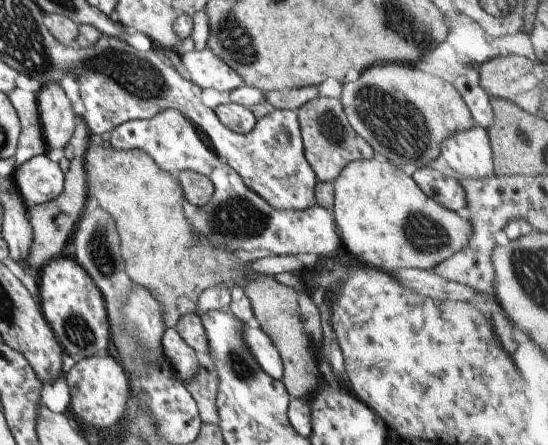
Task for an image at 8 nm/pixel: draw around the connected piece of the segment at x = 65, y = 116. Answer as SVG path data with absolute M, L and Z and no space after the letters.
M52 80L36 94L47 151L68 146L79 118L72 110L66 91L58 80Z

